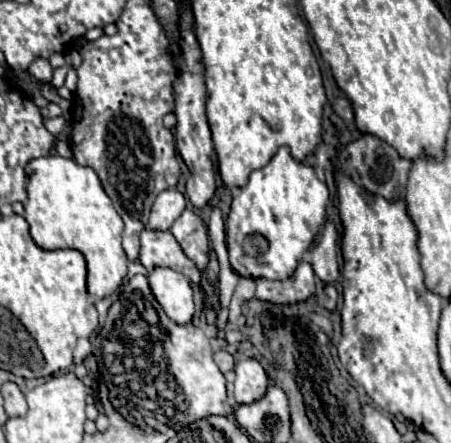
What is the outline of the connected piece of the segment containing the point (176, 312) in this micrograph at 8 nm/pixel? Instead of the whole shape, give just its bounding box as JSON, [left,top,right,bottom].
[147,267,195,325]

